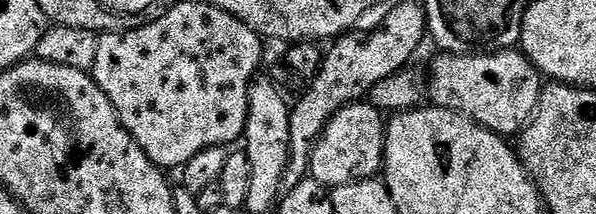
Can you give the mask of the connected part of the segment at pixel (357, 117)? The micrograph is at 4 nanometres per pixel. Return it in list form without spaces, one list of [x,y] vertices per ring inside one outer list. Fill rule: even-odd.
[[[356,101],[343,107],[338,114],[331,117],[323,134],[313,145],[309,175],[328,189],[340,185],[348,185],[350,181],[367,180],[381,175],[384,166],[384,133],[386,131],[385,117],[370,102]]]

